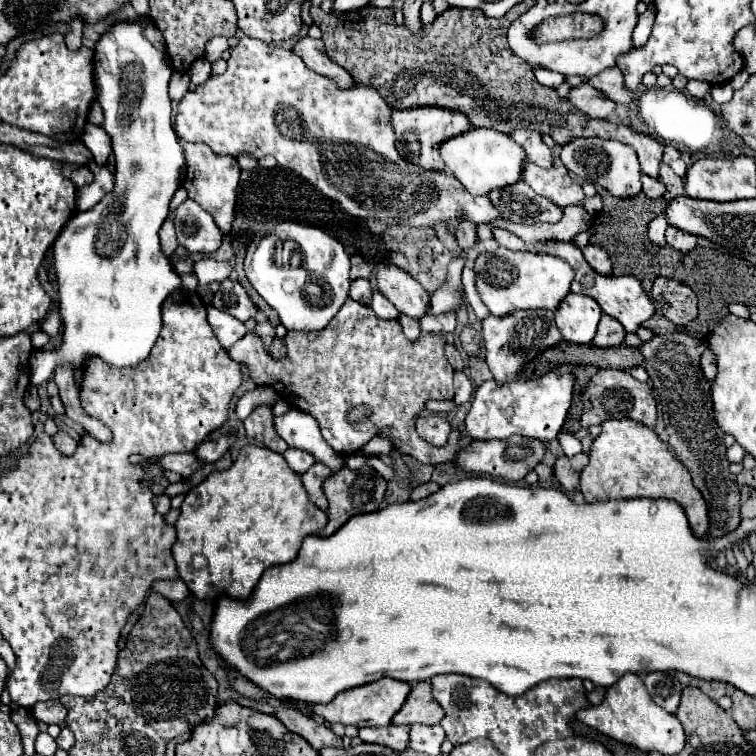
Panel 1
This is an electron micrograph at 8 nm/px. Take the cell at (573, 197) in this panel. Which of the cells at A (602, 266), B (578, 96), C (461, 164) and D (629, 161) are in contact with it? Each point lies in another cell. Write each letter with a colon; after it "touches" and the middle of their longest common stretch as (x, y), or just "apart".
A: apart
B: apart
C: touches (521, 170)
D: touches (567, 168)

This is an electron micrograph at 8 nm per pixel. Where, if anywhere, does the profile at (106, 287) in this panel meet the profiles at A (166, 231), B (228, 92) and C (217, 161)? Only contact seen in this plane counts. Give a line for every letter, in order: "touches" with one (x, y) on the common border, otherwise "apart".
A: touches (160, 241)
B: touches (173, 128)
C: touches (184, 161)

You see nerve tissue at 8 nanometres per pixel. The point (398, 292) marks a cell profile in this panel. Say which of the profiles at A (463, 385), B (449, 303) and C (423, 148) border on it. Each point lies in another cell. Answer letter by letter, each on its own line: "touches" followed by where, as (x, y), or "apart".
A: apart
B: touches (428, 306)
C: apart

